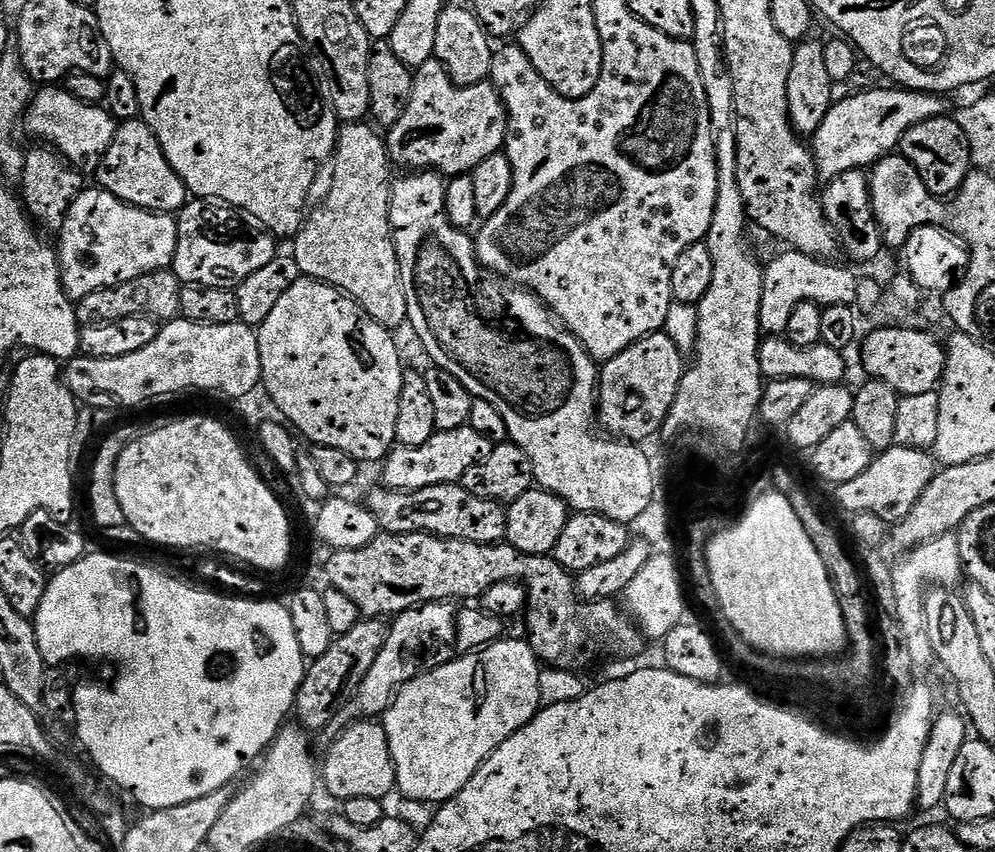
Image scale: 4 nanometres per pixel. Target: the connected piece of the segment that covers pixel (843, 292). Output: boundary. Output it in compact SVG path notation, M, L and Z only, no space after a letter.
M787 249L765 265L759 306L760 329L765 335L781 335L790 320L791 311L804 301L821 307L855 305L859 280L857 273L832 263L836 262L827 262L819 257L802 254L796 249Z

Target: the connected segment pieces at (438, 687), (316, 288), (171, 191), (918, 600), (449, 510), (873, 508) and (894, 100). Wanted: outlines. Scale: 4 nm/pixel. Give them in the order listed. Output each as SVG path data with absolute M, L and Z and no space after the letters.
M501 638L495 644L481 648L478 652L457 655L455 657L457 660L452 660L449 664L440 664L437 668L429 667L421 672L418 678L406 682L396 691L392 704L384 711L382 723L386 730L386 742L390 744L390 758L394 758L396 787L399 795L404 795L408 800L417 800L420 804L432 804L431 806L445 804L446 801L454 798L462 791L466 782L470 782L470 778L474 778L474 774L486 762L486 758L490 758L490 754L494 754L494 750L498 750L498 746L502 746L502 742L506 742L506 738L510 738L518 730L522 730L522 726L529 724L536 713L540 711L542 705L538 694L538 678L542 671L541 661L536 659L536 651L528 645L527 639L508 639Z
M301 278L298 282L294 282L294 286L290 286L290 290L286 290L286 294L282 294L282 299L275 304L274 310L268 315L266 322L262 322L258 326L256 337L258 338L258 354L262 358L260 378L263 391L268 391L273 406L281 412L279 415L297 433L300 431L309 440L309 445L334 446L337 450L346 450L346 454L350 454L354 459L361 462L367 462L367 460L383 461L396 444L398 394L402 394L402 378L406 371L405 365L400 365L400 352L396 349L396 340L392 336L395 335L389 329L383 328L377 320L366 315L363 308L356 301L350 299L345 292L332 287L331 284L323 284L320 280Z
M139 118L123 121L117 127L114 142L110 142L110 150L106 150L106 158L102 158L94 176L100 179L97 180L99 187L114 194L114 198L136 208L145 208L147 212L176 214L190 199L188 187L182 178L178 178L174 166L166 162L166 154L162 154L162 146L154 130Z
M955 535L942 536L938 540L931 540L907 553L892 569L894 584L894 606L896 620L906 636L910 654L916 666L932 664L934 657L930 646L930 634L924 629L924 593L926 586L956 586L961 583L960 575L965 575L966 569L960 557L960 542Z
M458 482L426 486L413 492L379 487L369 490L366 507L385 533L429 532L431 536L445 536L451 540L469 540L479 544L505 543L507 507L498 500L478 498L478 494L470 494L470 490L466 490Z
M893 446L879 453L858 478L851 482L835 485L836 500L848 511L848 514L869 512L874 518L882 518L891 526L898 523L910 510L914 510L914 502L922 496L922 490L930 486L930 482L938 471L938 461L931 451Z
M868 86L865 92L856 92L845 100L837 99L826 114L822 126L818 126L818 130L811 136L812 160L816 164L816 175L821 181L827 182L847 172L864 170L877 164L883 156L891 156L899 149L900 139L906 134L906 130L910 130L918 122L945 115L943 95L935 92L914 92L899 86L872 87L876 86Z

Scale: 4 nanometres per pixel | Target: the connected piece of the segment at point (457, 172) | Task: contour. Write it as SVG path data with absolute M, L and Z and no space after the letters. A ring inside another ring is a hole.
M433 58L415 69L412 78L410 106L386 132L388 155L393 165L401 164L404 170L431 170L445 178L471 174L478 162L490 158L490 154L501 151L508 133L508 115L502 98L491 82L460 88L450 79L446 69Z

